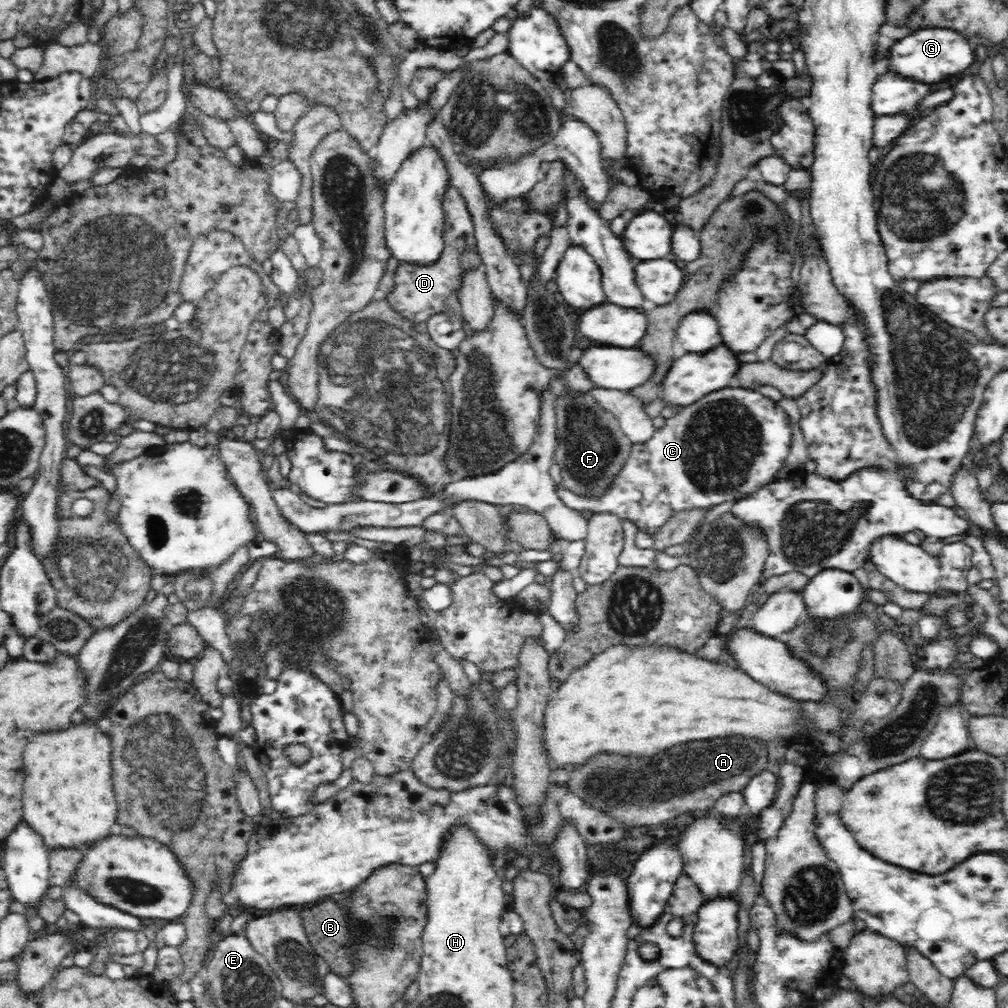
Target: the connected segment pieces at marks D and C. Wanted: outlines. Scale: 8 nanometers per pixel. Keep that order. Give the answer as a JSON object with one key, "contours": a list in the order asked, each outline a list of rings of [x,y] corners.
{"contours":[[[[451,186],[443,202],[444,222],[442,243],[444,248],[432,262],[408,262],[400,260],[394,272],[394,287],[386,296],[381,296],[392,307],[394,314],[410,323],[425,328],[432,316],[458,313],[462,308],[459,292],[465,276],[474,271],[484,270],[483,258],[477,247],[475,224],[472,213],[462,193]]],[[[734,384],[726,386],[725,388],[710,392],[703,398],[700,398],[697,402],[685,407],[677,409],[675,416],[667,418],[664,426],[661,428],[655,428],[654,434],[648,438],[648,440],[642,440],[642,442],[630,441],[630,452],[628,452],[626,463],[619,469],[619,472],[610,479],[610,484],[606,484],[606,488],[602,492],[598,492],[598,496],[591,494],[576,494],[571,490],[562,488],[559,486],[557,491],[560,498],[564,501],[566,506],[570,508],[582,511],[590,510],[593,514],[610,513],[616,515],[622,522],[630,522],[632,525],[639,528],[644,532],[654,535],[662,528],[670,518],[676,513],[691,511],[691,510],[705,510],[708,511],[718,504],[724,504],[724,502],[734,502],[734,500],[740,500],[748,498],[764,488],[767,484],[773,483],[777,479],[777,473],[782,471],[786,458],[789,456],[790,447],[793,440],[793,422],[786,414],[782,407],[778,406],[776,401],[772,401],[768,397],[764,397],[758,390],[746,390],[744,388],[736,387],[732,388]]]]}

